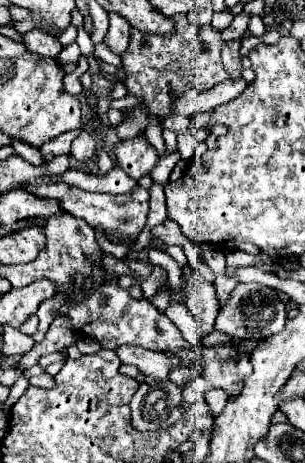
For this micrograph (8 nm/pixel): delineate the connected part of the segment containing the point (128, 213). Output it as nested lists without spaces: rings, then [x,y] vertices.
[[[44,182],[38,186],[26,186],[28,192],[42,196],[46,200],[58,200],[62,204],[62,210],[66,212],[74,212],[74,216],[84,218],[90,226],[94,228],[102,228],[104,236],[114,242],[114,244],[124,244],[128,248],[128,252],[134,250],[136,246],[136,236],[144,230],[146,226],[146,216],[150,210],[150,194],[148,190],[144,190],[142,186],[138,186],[132,194],[96,194],[96,192],[86,192],[78,186],[70,186],[66,182]]]

